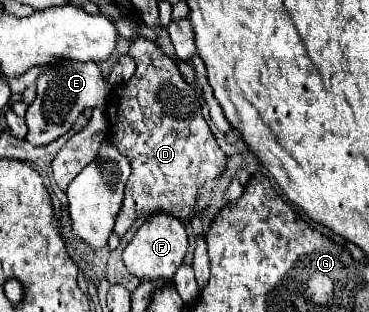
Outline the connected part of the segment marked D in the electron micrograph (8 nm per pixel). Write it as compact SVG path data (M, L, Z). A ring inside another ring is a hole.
M136 38L128 54L136 62L136 72L126 84L120 84L112 90L110 104L106 108L106 116L112 132L110 140L124 156L130 158L132 164L132 176L128 178L124 202L116 216L116 226L114 226L114 232L118 236L124 236L128 228L134 224L134 220L144 218L148 216L148 212L156 212L156 210L164 210L176 218L186 220L196 204L198 188L208 180L220 176L226 170L226 162L228 162L228 156L218 146L212 130L204 120L202 104L196 98L194 88L184 82L174 60L146 38Z

